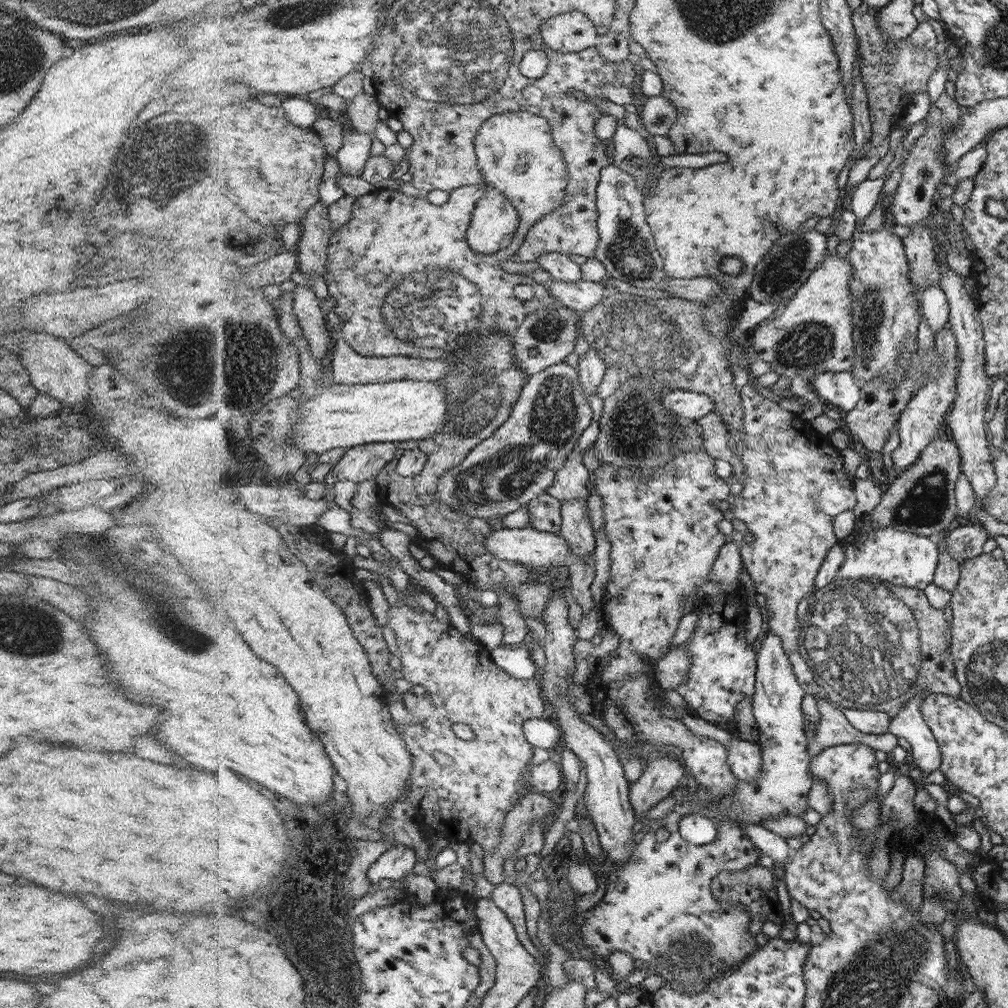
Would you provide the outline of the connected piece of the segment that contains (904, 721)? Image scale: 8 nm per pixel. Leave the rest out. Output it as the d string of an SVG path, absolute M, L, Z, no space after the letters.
M923 690L921 694L912 697L908 705L891 719L889 732L910 743L912 765L931 773L940 769L942 755L938 741L921 715L920 706L928 694L929 690Z

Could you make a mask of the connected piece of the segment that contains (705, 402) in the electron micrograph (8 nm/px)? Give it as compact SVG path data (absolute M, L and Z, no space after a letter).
M680 389L667 391L663 404L681 421L698 421L715 410L715 402L709 396Z

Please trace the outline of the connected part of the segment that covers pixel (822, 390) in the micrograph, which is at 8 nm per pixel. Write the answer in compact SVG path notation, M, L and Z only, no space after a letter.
M850 371L821 372L811 384L822 402L843 414L852 411L861 398L860 383L854 380Z

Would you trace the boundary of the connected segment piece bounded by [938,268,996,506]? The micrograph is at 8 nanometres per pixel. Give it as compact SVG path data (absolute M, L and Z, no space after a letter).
M946 268L938 284L949 304L949 326L957 340L957 354L962 358L962 367L960 367L960 374L956 382L956 396L953 406L946 415L946 423L950 426L950 438L955 441L956 448L960 452L960 460L962 460L960 470L970 480L974 494L976 494L976 506L978 506L986 500L988 492L996 484L996 475L988 447L989 432L986 430L987 401L992 379L985 373L985 342L978 304L966 291L963 279L956 271Z

